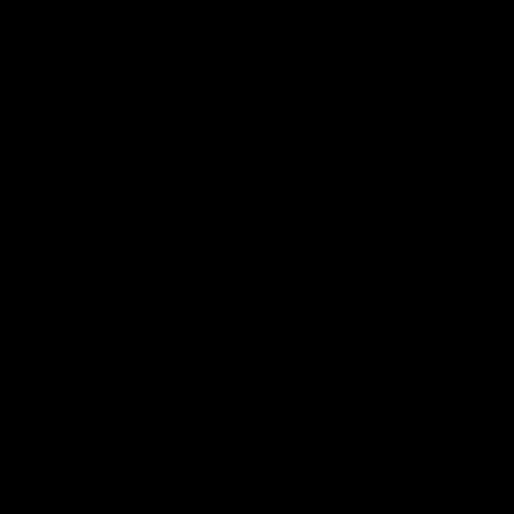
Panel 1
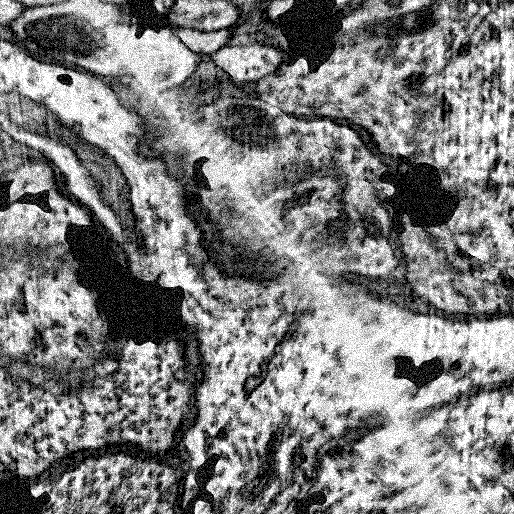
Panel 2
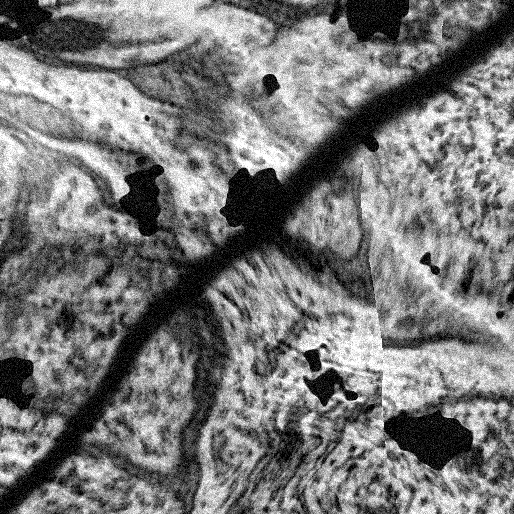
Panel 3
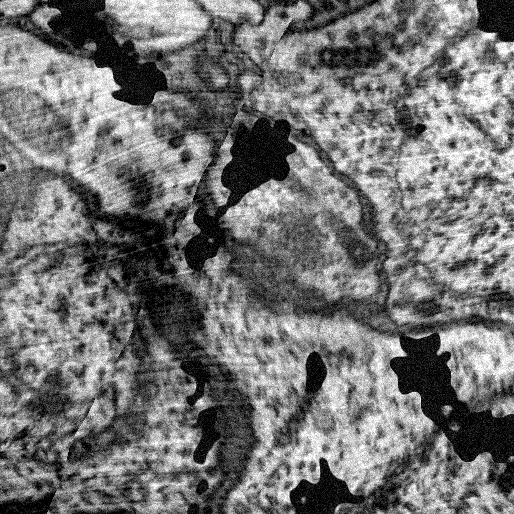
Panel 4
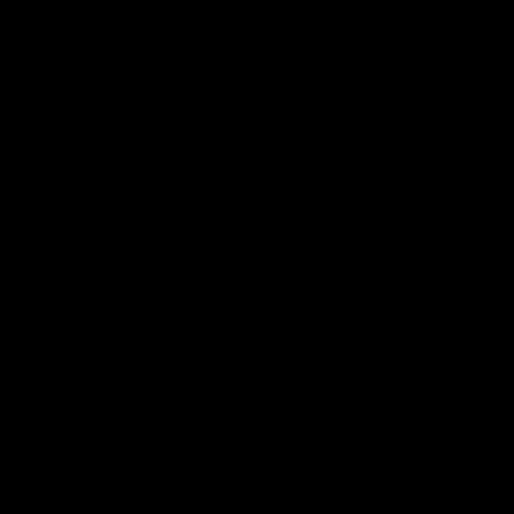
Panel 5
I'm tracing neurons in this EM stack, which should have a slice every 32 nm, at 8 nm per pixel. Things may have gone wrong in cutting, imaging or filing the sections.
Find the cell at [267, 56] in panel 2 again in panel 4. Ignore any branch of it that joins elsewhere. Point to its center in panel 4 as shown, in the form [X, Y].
[225, 2]

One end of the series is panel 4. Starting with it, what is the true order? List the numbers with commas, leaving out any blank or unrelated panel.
4, 3, 2

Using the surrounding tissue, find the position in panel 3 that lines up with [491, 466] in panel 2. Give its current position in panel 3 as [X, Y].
[464, 472]

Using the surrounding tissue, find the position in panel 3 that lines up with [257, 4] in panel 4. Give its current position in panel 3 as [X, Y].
[263, 21]

